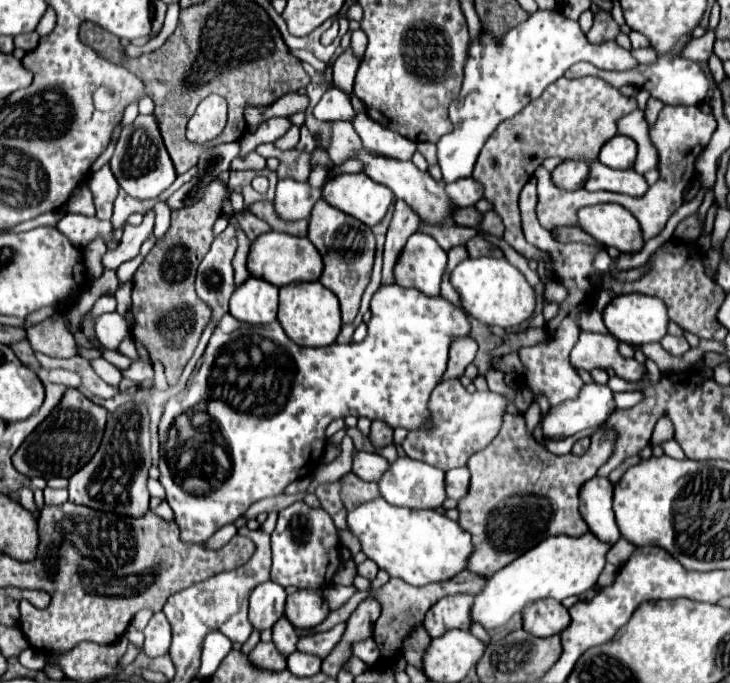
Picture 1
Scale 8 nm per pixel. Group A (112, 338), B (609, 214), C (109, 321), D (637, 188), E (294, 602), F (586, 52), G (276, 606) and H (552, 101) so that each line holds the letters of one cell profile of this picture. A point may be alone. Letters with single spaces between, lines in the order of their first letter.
A C
B
D
E
F
G
H

